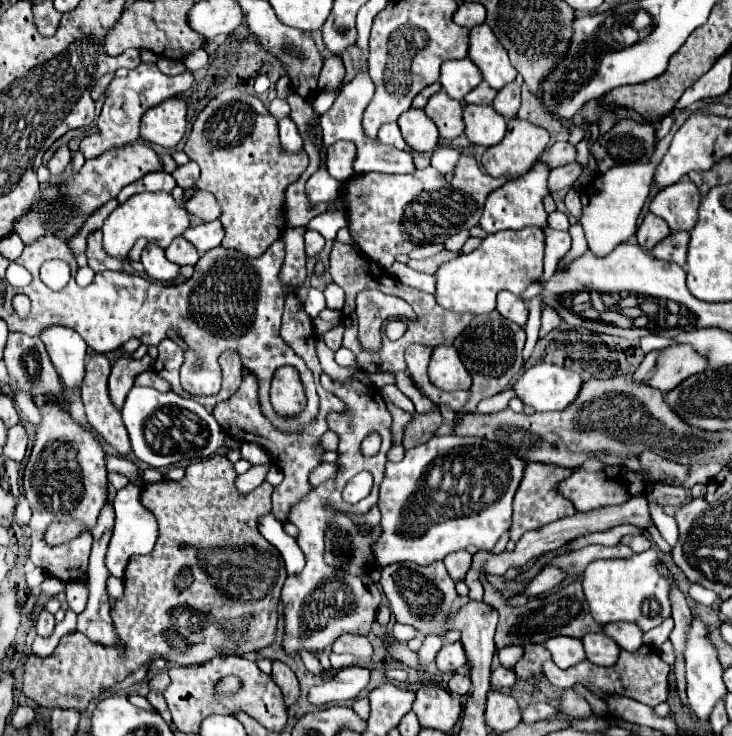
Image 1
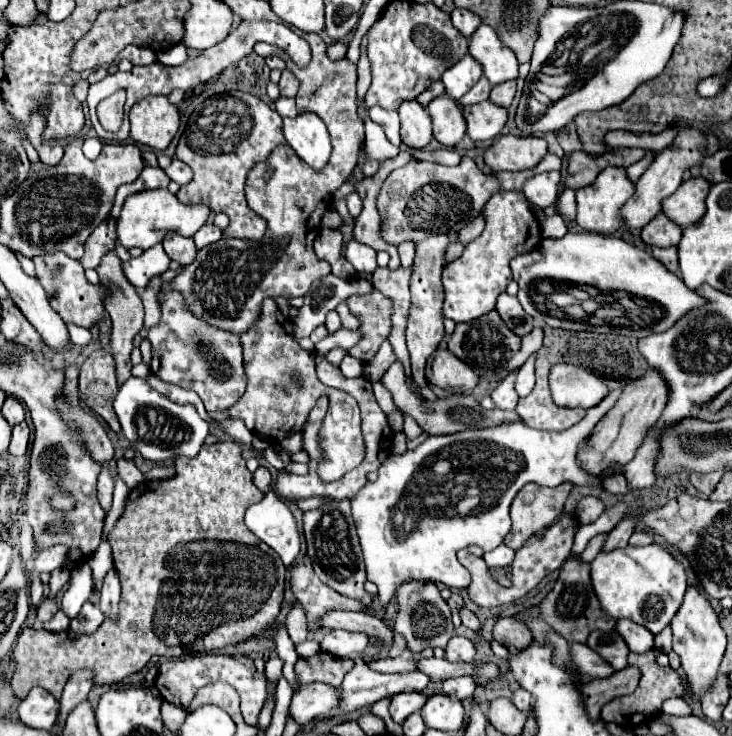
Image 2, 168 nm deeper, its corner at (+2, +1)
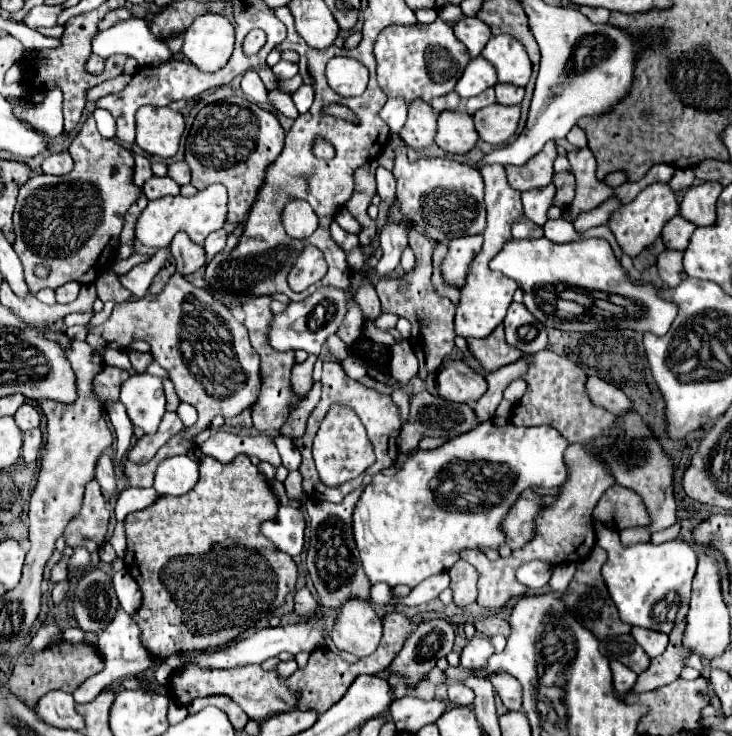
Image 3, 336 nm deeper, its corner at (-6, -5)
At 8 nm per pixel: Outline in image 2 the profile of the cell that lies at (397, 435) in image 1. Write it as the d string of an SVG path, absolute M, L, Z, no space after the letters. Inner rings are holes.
M375 382L375 384L373 384L373 392L375 392L375 398L377 398L377 402L379 402L379 406L381 406L381 410L383 410L385 414L393 414L393 412L397 410L391 394L383 388L381 382Z

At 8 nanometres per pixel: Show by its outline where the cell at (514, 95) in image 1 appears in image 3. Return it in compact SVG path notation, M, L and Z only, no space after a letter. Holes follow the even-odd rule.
M497 84L495 86L495 96L499 104L511 106L511 104L521 104L523 100L523 88L511 86L511 84Z

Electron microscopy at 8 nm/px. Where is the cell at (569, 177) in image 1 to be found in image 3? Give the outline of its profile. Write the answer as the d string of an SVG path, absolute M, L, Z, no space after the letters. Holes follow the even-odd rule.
M543 186L539 190L527 190L521 194L523 202L523 214L535 222L537 226L543 226L547 222L547 210L551 208L551 200L555 196L555 186Z

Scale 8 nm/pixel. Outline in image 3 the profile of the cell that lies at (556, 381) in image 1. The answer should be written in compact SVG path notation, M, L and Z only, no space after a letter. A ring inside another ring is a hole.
M591 376L587 380L587 392L591 396L591 400L595 404L599 404L601 408L607 408L609 412L621 414L621 412L631 412L633 410L633 402L613 384L603 382L597 376Z

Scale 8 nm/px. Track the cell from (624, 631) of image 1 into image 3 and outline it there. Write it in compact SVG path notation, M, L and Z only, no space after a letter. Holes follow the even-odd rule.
M633 628L631 634L635 636L635 640L639 642L639 646L651 656L659 656L665 648L667 648L667 634L657 632L657 630L649 630L649 628Z

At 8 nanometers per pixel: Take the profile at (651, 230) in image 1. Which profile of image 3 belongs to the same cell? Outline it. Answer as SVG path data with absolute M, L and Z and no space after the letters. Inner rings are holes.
M675 216L673 220L669 220L669 224L663 228L663 242L667 248L671 250L687 250L689 246L689 238L693 234L697 226L691 224L689 220L685 220L683 216Z

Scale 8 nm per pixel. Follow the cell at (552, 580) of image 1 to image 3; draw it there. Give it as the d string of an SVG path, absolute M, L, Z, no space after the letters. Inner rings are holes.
M641 526L619 530L619 536L621 536L621 542L627 544L627 546L637 544L637 542L649 542L651 540L651 532L645 530L645 528L641 528Z

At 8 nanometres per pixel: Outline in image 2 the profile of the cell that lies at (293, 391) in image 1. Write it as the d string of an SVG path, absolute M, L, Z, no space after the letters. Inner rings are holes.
M275 300L263 302L263 318L255 324L255 330L243 334L243 358L245 358L245 374L247 374L247 390L227 412L231 418L239 418L245 426L257 436L265 436L273 446L283 438L301 432L309 412L317 404L319 396L323 396L329 388L319 382L315 376L315 356L299 346L297 338L287 328L287 318L281 314ZM293 376L301 376L301 388L293 380Z

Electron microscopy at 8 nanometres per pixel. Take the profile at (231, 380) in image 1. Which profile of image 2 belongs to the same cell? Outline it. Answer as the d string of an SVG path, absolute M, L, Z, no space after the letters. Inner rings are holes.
M175 292L165 294L161 312L161 322L147 332L147 338L153 346L151 372L165 382L197 392L207 412L231 408L239 400L247 384L239 338L223 330L215 330L205 322L199 322L199 318L195 318L183 306L183 298L179 298Z

